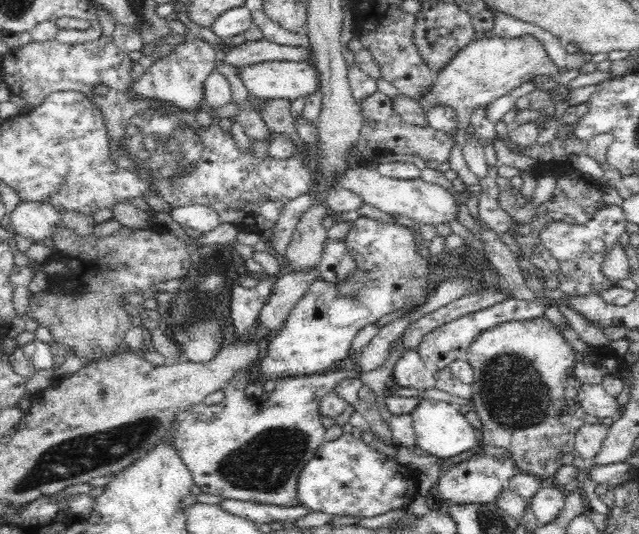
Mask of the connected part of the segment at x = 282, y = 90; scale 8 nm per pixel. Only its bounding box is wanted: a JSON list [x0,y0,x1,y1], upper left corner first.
[237,61,321,102]

